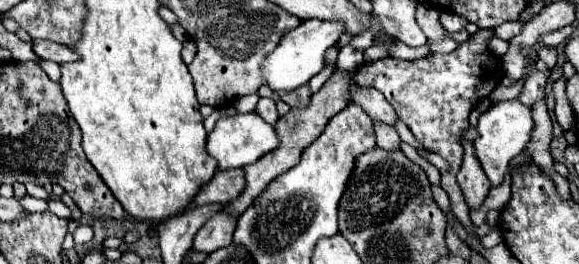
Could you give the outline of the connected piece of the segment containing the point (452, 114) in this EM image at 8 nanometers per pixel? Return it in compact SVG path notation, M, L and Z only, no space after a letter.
M478 30L476 34L472 34L466 42L458 44L458 48L450 54L428 54L424 58L418 60L396 60L396 58L384 58L384 60L376 60L376 62L368 62L362 64L356 72L354 72L354 82L356 86L362 88L376 88L378 92L384 94L384 98L394 106L396 114L400 116L400 120L412 130L412 134L416 136L416 140L420 144L424 144L426 150L440 154L442 158L448 160L450 164L450 172L442 174L442 188L448 192L450 202L452 202L452 212L454 216L466 224L466 228L472 226L470 216L468 216L468 206L462 198L462 192L458 190L458 182L456 182L456 172L462 164L462 136L468 128L468 114L470 110L482 100L489 96L491 91L498 85L498 75L504 74L504 71L498 67L502 66L500 57L496 56L490 48L488 48L488 40L494 36L494 30Z

